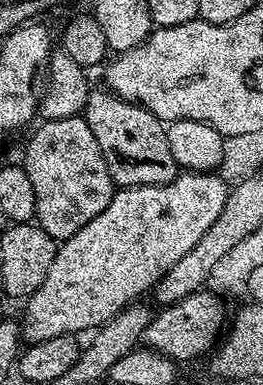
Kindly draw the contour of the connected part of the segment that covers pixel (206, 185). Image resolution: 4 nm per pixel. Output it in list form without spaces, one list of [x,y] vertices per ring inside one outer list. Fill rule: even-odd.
[[[182,171],[170,184],[144,184],[138,188],[121,188],[114,191],[111,202],[103,214],[95,214],[79,234],[60,241],[55,262],[43,278],[43,286],[24,301],[25,313],[19,316],[21,335],[29,344],[47,342],[47,338],[72,336],[96,330],[112,320],[118,312],[130,307],[141,295],[148,293],[153,285],[187,254],[211,230],[211,222],[223,214],[223,206],[229,197],[230,185],[217,177],[216,171]]]

